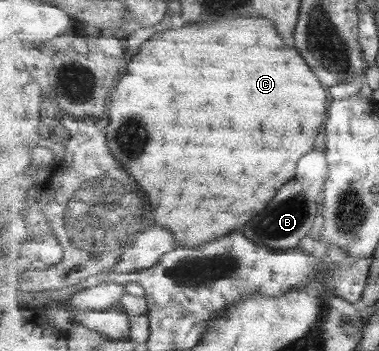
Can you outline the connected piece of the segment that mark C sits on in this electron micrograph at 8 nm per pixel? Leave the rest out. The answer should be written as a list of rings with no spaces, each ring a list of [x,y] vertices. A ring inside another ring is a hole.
[[[237,17],[237,19],[221,19],[221,21],[185,23],[184,26],[176,29],[168,28],[160,33],[157,32],[140,47],[141,51],[129,63],[129,73],[121,79],[119,87],[113,91],[113,101],[109,105],[111,123],[105,131],[111,137],[111,149],[113,153],[117,153],[117,159],[121,161],[121,165],[125,165],[125,169],[129,169],[129,173],[133,173],[133,177],[137,177],[137,181],[141,181],[141,187],[149,193],[149,201],[153,201],[153,207],[157,213],[157,225],[171,229],[179,245],[187,245],[187,247],[201,245],[217,237],[223,237],[231,233],[235,227],[245,225],[255,215],[259,215],[275,197],[275,193],[295,177],[299,159],[314,150],[319,129],[328,119],[327,113],[331,103],[330,90],[325,89],[323,82],[313,73],[307,61],[297,53],[297,49],[285,43],[285,39],[279,35],[277,27],[269,19]],[[147,101],[155,101],[155,111]],[[183,183],[199,185],[199,187],[173,187]]]

